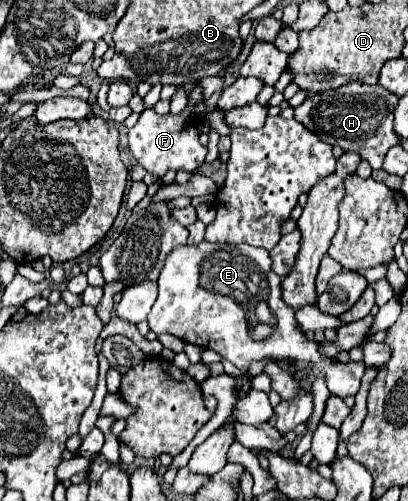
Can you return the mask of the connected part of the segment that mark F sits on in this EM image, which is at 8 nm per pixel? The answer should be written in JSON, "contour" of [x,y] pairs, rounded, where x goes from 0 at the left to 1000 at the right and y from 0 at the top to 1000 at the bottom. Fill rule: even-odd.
{"contour":[[[478,170],[478,178],[463,182],[458,214],[444,226],[385,230],[375,218],[355,218],[346,226],[336,250],[316,257],[316,265],[311,265],[316,297],[321,297],[326,313],[341,321],[341,329],[350,329],[370,349],[400,353],[414,337],[424,337],[424,341],[449,337],[449,341],[478,345],[483,333],[498,329],[507,293],[498,293],[488,285],[488,242],[483,242],[483,226],[478,226],[478,214],[488,206],[498,206],[498,178],[488,170]]]}

